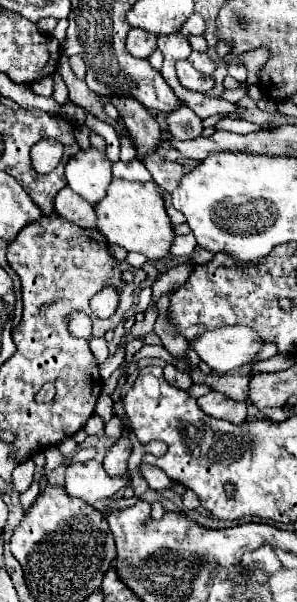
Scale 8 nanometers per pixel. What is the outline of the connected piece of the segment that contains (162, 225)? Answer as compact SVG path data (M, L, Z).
M113 178L107 196L95 206L97 230L111 242L125 250L141 252L149 262L159 262L169 256L175 238L173 222L165 210L163 196L155 182L125 182Z

